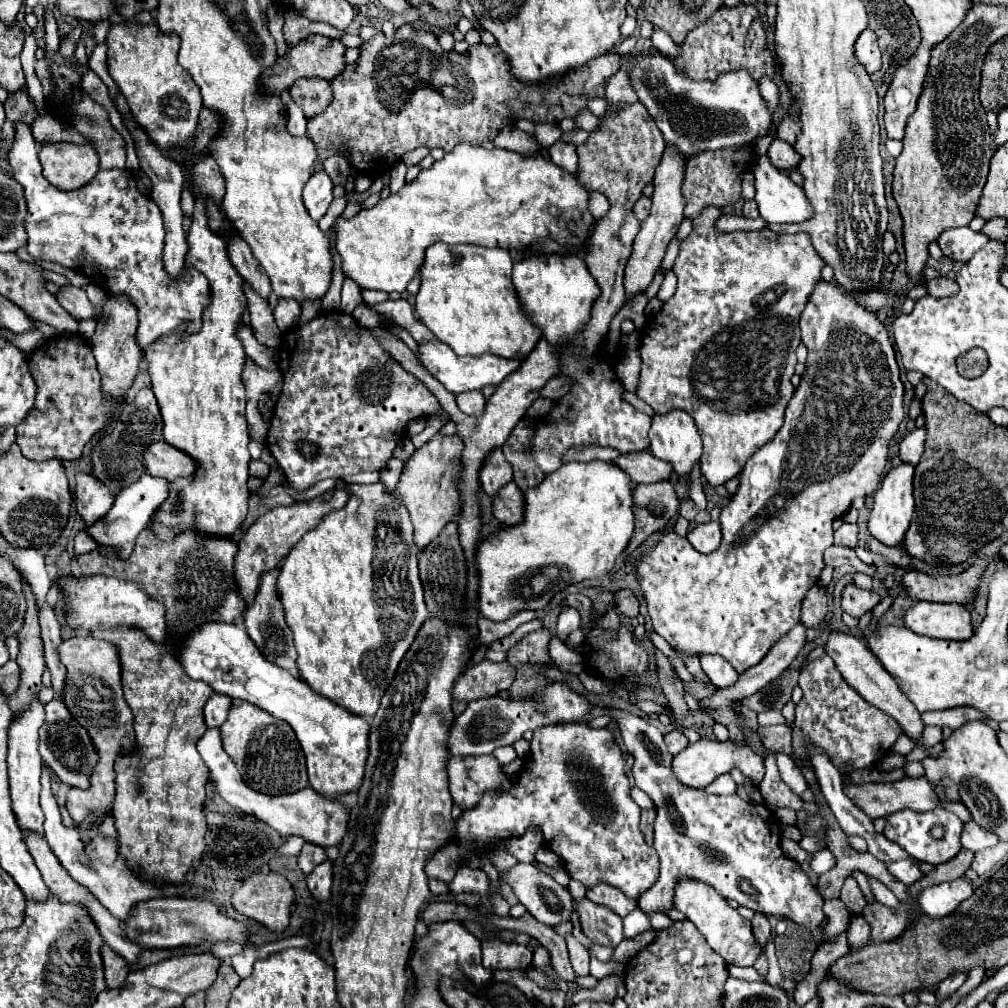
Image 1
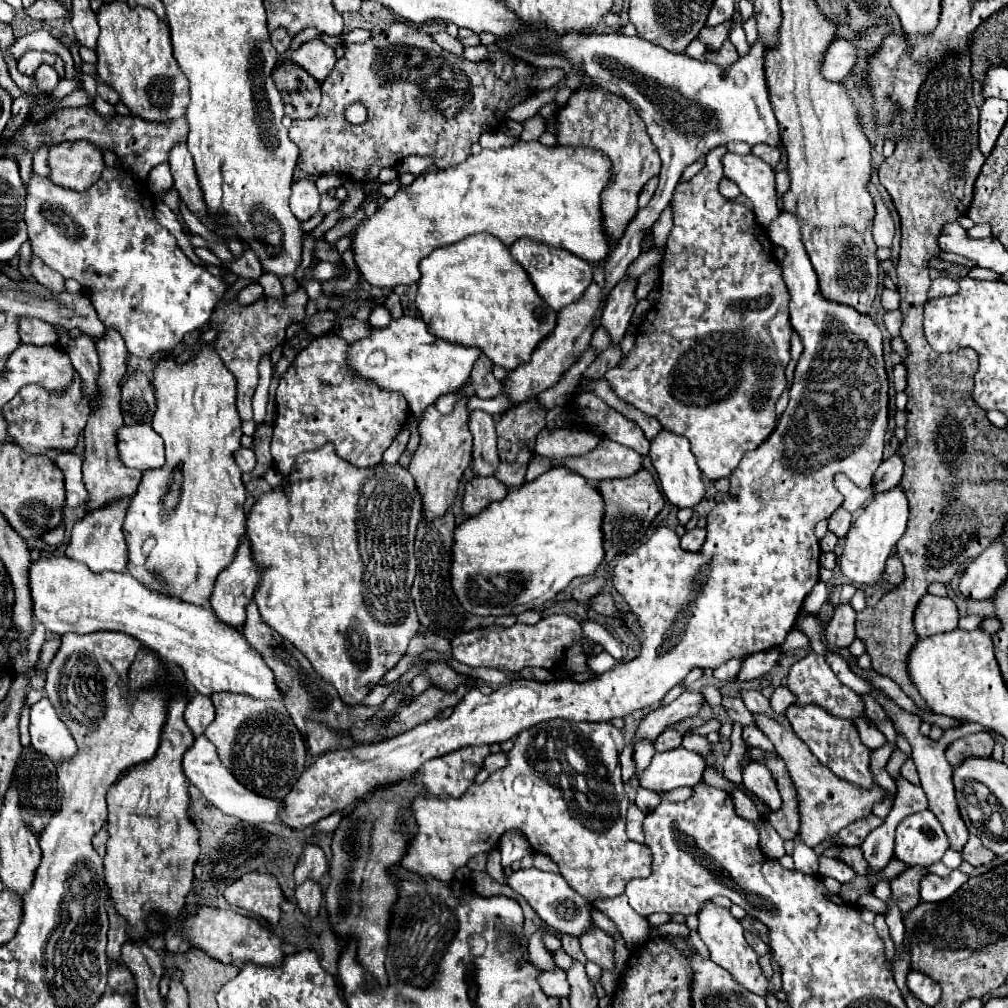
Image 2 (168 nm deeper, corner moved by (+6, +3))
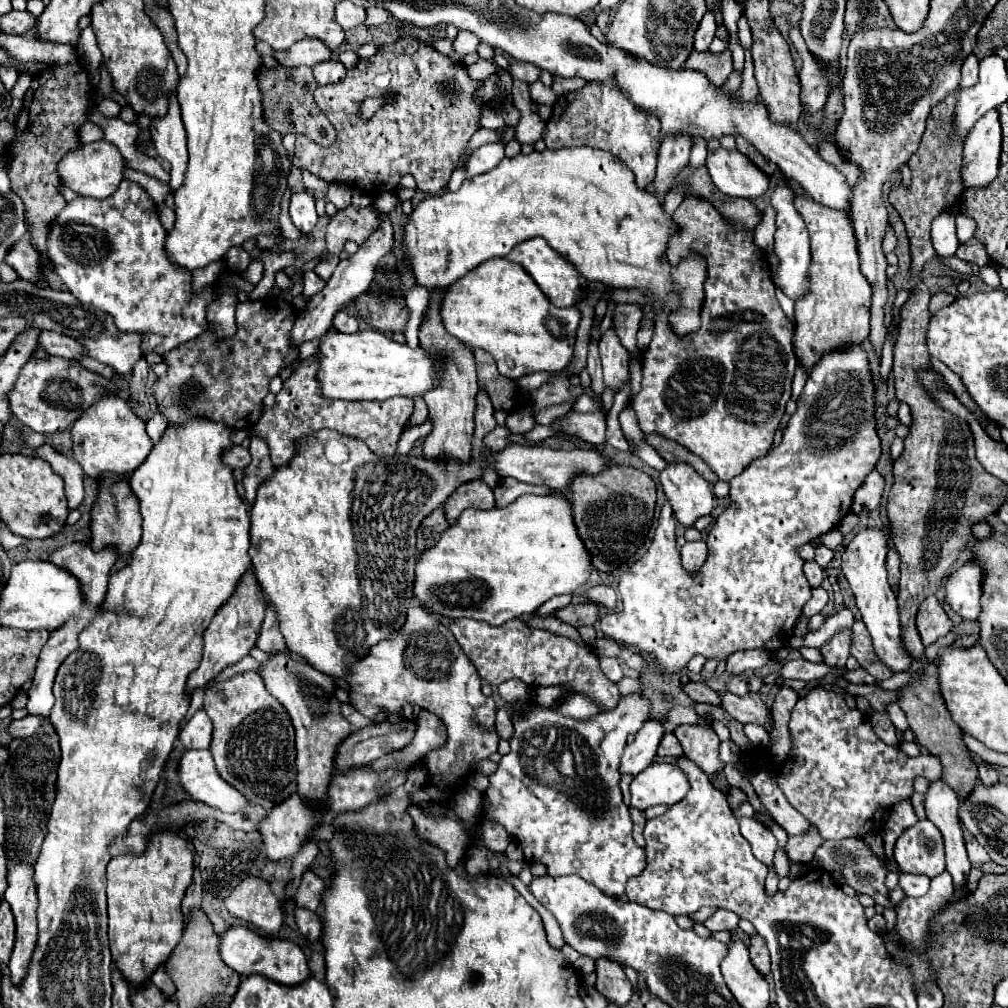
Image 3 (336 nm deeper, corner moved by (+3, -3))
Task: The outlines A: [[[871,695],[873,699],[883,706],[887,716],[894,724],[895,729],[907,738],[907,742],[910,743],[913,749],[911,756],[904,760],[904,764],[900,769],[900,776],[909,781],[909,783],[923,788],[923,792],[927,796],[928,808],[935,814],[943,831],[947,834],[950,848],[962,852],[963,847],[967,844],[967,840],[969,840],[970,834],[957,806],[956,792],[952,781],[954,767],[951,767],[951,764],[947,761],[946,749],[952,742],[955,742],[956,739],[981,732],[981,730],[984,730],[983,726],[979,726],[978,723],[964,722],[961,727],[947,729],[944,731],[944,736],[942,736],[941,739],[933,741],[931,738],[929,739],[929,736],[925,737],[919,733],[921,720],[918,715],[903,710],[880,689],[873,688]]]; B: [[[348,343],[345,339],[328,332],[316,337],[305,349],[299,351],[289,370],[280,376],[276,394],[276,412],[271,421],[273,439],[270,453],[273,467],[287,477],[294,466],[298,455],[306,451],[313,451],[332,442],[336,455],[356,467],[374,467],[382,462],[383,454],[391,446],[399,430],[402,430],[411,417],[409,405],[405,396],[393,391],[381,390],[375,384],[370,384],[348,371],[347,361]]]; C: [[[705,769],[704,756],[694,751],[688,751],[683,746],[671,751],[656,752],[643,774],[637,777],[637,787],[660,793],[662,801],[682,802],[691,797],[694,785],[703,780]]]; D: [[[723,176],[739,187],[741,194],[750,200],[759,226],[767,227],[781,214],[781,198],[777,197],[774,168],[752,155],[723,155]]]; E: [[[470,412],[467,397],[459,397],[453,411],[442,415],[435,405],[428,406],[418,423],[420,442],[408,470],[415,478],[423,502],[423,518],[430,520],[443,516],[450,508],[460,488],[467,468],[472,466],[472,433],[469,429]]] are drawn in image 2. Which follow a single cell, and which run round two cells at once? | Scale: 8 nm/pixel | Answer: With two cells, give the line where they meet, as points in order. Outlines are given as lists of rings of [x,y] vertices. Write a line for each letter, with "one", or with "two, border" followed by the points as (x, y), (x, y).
A: two, border (910, 756), (915, 765), (920, 785)
B: one
C: two, border (691, 788), (683, 786), (661, 794)
D: one
E: one

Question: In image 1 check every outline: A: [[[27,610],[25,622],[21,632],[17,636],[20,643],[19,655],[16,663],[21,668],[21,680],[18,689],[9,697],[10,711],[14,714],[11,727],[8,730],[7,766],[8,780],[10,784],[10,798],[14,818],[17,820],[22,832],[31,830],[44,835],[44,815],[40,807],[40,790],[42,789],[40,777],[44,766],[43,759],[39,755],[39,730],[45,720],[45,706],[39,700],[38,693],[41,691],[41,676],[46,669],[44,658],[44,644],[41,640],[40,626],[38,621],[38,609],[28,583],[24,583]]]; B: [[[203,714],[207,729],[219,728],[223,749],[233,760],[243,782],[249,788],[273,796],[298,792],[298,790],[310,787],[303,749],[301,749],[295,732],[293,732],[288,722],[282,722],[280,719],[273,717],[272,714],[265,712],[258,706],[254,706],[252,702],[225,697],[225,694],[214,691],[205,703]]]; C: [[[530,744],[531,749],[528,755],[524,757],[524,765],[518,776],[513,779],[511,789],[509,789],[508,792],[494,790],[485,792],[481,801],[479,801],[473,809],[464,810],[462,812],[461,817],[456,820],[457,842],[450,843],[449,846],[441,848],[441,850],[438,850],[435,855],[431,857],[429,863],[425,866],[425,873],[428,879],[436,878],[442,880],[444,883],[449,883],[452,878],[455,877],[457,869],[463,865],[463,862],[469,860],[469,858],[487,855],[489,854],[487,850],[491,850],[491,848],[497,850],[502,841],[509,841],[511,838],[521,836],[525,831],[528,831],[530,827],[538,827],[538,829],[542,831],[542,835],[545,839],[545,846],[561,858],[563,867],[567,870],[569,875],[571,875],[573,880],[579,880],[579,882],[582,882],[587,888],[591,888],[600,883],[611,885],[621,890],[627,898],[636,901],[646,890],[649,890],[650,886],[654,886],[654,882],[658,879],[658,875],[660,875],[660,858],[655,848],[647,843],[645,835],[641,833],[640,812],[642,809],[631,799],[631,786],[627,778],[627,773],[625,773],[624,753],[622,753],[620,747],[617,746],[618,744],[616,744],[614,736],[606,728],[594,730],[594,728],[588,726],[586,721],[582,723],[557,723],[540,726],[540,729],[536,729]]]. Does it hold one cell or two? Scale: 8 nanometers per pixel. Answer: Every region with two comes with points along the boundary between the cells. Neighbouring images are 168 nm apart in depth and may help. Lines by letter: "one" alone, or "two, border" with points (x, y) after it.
A: two, border (37, 695), (22, 712), (14, 716)
B: two, border (233, 699), (229, 707), (228, 716), (219, 728)
C: one

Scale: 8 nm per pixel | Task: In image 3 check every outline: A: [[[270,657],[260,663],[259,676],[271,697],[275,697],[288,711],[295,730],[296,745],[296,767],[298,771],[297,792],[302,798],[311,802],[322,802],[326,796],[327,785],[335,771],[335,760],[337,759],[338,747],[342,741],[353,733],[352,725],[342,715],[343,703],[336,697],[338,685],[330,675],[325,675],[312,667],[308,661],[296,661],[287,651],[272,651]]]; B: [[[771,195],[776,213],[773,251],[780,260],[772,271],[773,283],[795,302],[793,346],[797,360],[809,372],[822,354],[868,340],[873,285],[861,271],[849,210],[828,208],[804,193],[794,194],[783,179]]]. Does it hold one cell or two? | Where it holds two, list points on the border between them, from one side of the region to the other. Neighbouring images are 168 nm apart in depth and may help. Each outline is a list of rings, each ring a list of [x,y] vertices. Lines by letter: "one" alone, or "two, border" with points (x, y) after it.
A: one
B: two, border (795, 194), (793, 205), (806, 227), (810, 244), (809, 290), (800, 300), (795, 302)

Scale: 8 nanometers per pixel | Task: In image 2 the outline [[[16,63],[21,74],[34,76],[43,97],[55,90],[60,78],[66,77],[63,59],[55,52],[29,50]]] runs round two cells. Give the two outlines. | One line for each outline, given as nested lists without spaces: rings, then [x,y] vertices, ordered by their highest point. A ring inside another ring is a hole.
[[[29,50],[26,51],[16,63],[16,67],[19,69],[21,74],[34,76],[38,67],[40,67],[41,64],[46,64],[55,68],[55,71],[57,71],[57,74],[60,75],[60,78],[66,77],[63,59],[55,52],[49,53],[46,51]]]
[[[41,64],[35,71],[34,80],[38,88],[41,89],[43,97],[46,97],[58,86],[60,75],[57,74],[57,71],[51,65]]]

